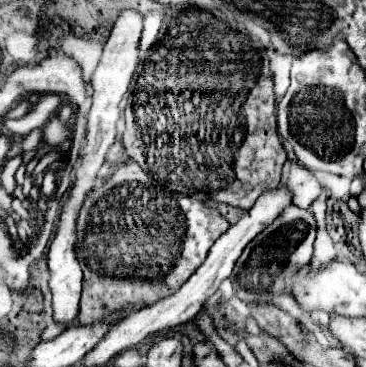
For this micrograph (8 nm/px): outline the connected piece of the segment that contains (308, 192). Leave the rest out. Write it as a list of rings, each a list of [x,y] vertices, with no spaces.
[[[291,163],[283,187],[289,189],[291,203],[297,205],[299,209],[307,209],[321,193],[319,181],[299,163]]]

